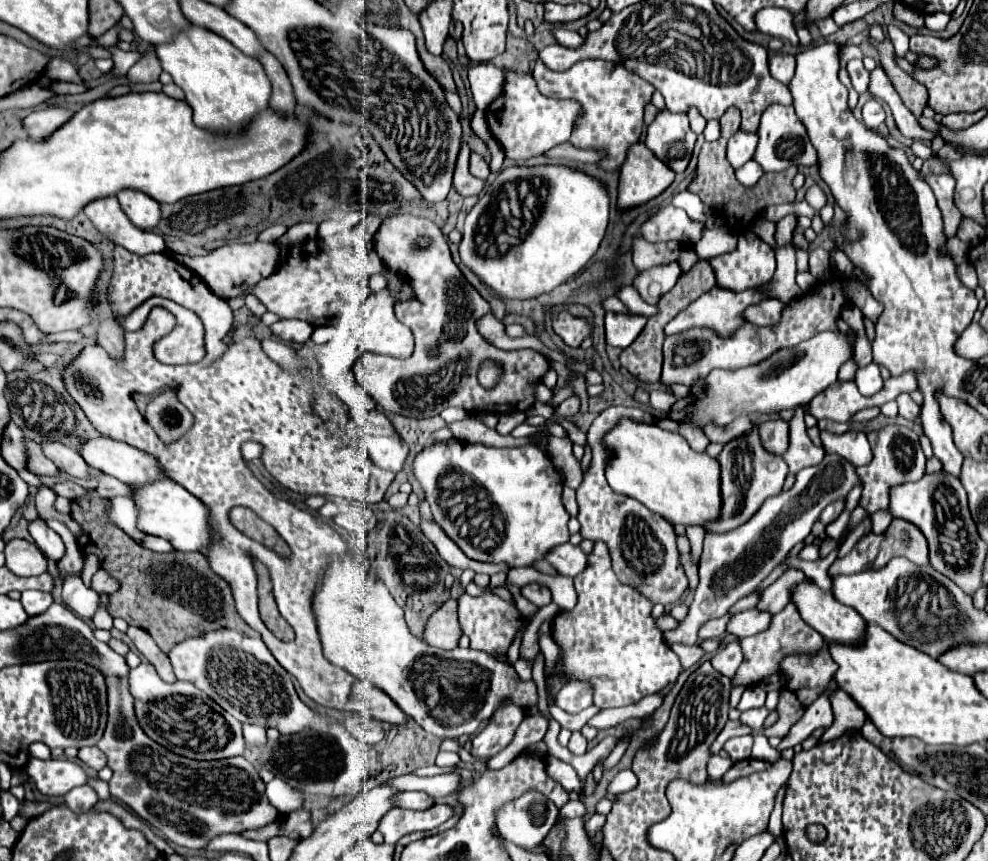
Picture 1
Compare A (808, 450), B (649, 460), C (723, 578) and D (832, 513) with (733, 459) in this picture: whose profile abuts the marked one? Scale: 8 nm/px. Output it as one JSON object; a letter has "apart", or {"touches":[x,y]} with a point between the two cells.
{"A":{"touches":[786,463]},"B":{"touches":[721,494]},"C":{"touches":[748,519]},"D":"apart"}

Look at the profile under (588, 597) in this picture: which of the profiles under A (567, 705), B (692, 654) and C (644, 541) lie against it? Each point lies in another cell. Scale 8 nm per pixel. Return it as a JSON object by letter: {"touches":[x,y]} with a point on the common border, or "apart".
{"A":{"touches":[591,685]},"B":{"touches":[678,656]},"C":{"touches":[617,576]}}

